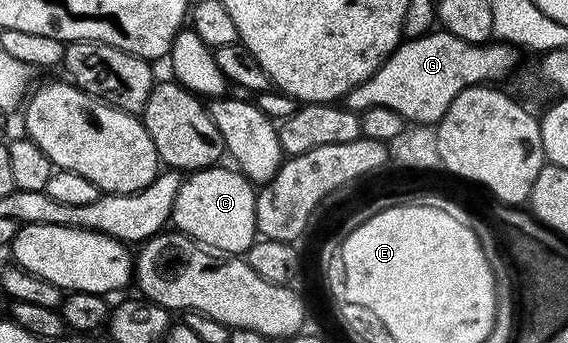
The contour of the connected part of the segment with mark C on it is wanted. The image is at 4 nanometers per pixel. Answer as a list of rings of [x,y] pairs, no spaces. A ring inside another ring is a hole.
[[[198,169],[185,176],[172,208],[171,224],[193,242],[224,255],[240,255],[257,240],[256,195],[253,182],[232,169]]]

